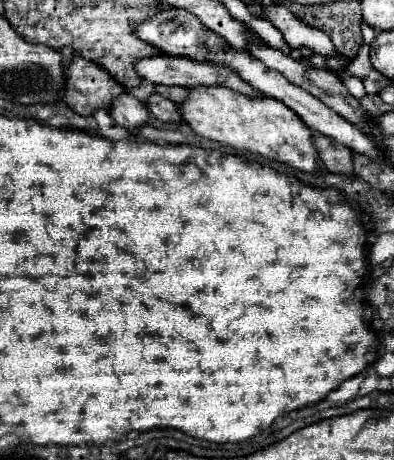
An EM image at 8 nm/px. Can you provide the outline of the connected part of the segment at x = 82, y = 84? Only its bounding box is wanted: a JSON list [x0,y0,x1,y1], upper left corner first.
[62,56,124,116]

